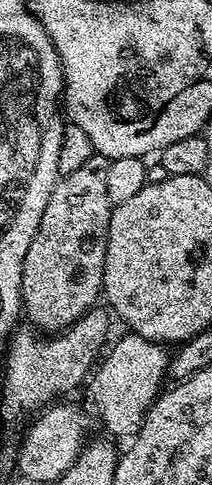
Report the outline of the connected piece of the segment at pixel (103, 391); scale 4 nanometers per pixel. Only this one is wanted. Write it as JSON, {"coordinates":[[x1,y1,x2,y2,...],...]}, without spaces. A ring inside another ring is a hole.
{"coordinates":[[124,332,124,335,114,342,111,343,112,351,110,346,102,361,95,367,86,391,88,390,88,402,92,405,97,420,113,434,111,437,128,440,140,431,144,415,165,385,164,378,166,379,169,373,170,354,164,351,167,349,161,343,148,342,142,336,131,332]]}

